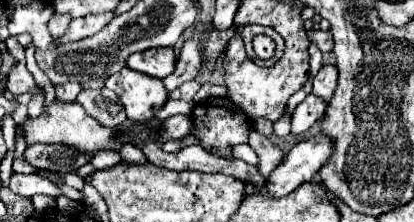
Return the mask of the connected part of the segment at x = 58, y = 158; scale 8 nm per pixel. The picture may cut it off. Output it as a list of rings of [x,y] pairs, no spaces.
[[[33,144],[25,150],[25,162],[51,172],[75,172],[87,164],[89,158],[91,154],[75,154],[75,150],[67,150],[67,146]]]

